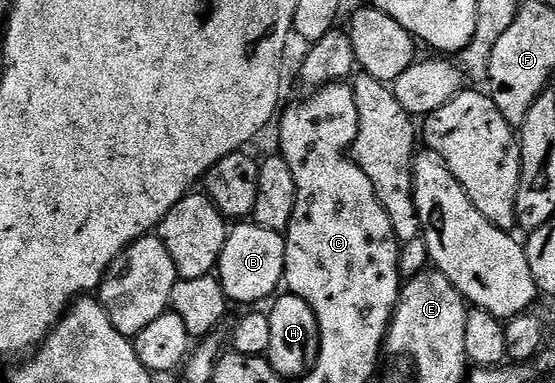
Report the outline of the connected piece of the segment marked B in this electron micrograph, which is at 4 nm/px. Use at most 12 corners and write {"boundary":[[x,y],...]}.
{"boundary":[[251,220],[229,229],[215,273],[229,303],[281,289],[284,234]]}

